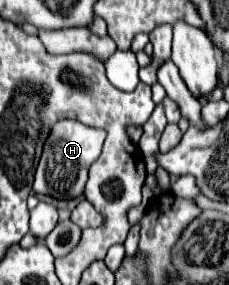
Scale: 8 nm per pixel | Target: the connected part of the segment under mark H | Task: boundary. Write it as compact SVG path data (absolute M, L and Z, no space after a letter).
M73 119L57 121L57 125L53 125L45 141L45 153L41 155L41 161L35 171L33 191L41 195L51 195L55 199L71 199L83 195L89 165L99 157L103 141L105 141L103 129L93 129Z

